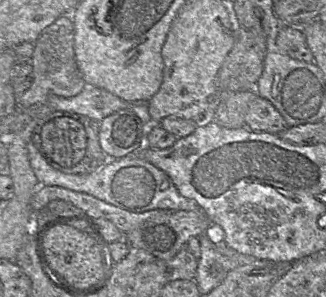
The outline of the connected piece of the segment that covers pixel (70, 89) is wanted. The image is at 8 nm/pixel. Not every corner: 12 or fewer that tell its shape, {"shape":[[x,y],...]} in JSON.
{"shape":[[72,16],[34,43],[33,82],[18,108],[70,98],[86,83],[76,62]]}

